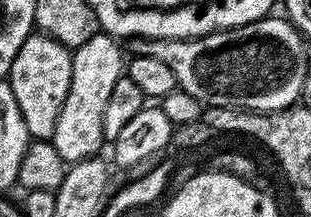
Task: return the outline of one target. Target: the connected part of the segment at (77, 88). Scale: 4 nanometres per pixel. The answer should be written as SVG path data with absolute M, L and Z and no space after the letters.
M98 34L87 38L83 46L73 52L73 69L71 84L61 113L57 115L51 143L59 150L59 158L67 162L87 160L98 155L103 145L103 110L111 89L117 79L123 75L123 60L121 64L121 48L116 39L108 34Z

